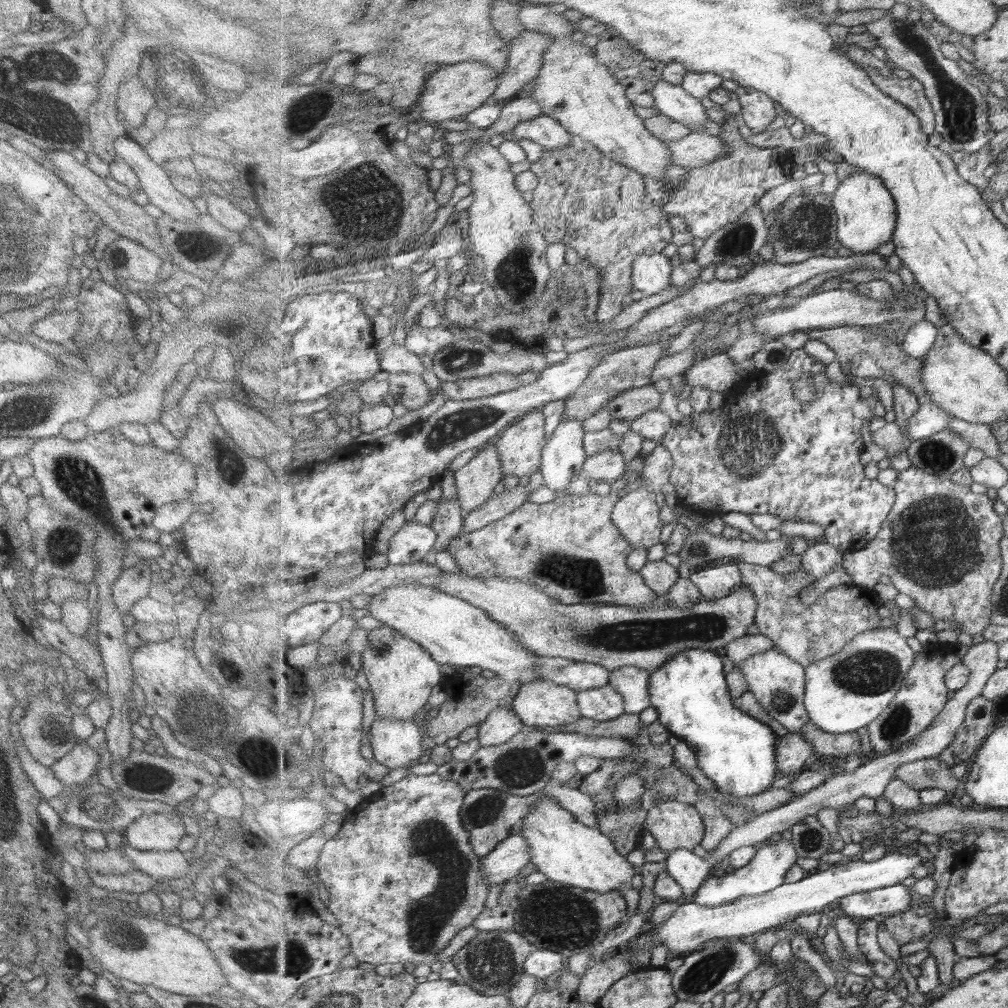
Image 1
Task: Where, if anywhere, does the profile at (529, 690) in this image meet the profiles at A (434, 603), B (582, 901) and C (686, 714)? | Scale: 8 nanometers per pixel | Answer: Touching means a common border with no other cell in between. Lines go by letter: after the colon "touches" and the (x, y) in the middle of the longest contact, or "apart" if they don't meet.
A: touches (529, 682)
B: apart
C: apart

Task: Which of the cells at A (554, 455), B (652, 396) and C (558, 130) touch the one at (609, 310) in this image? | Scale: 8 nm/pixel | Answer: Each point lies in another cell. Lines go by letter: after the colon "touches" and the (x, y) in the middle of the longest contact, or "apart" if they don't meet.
A: apart
B: apart
C: touches (562, 149)

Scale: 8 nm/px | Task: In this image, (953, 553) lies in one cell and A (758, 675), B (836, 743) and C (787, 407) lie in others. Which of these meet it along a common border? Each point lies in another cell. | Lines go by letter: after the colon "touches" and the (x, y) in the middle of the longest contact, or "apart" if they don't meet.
A: apart
B: apart
C: touches (887, 516)

